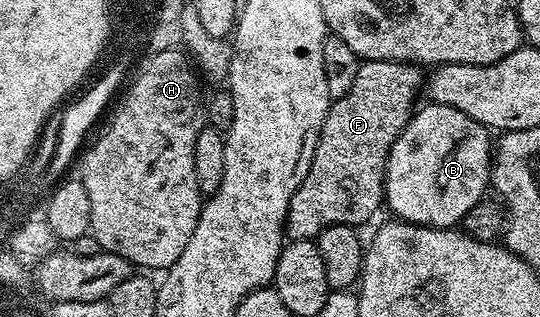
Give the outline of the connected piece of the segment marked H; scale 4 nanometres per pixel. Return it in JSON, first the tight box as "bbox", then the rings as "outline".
{"bbox":[78,54,206,272],"outline":[[[177,54],[153,58],[140,74],[140,81],[127,86],[123,94],[124,99],[104,135],[88,151],[85,149],[79,159],[78,180],[86,188],[86,196],[90,196],[88,229],[98,240],[101,251],[122,256],[133,267],[164,272],[186,252],[186,244],[190,244],[198,224],[202,195],[194,176],[194,144],[198,132],[206,125],[206,102],[203,97],[200,99],[202,87],[193,83],[192,75]]]}

